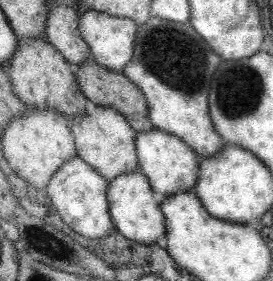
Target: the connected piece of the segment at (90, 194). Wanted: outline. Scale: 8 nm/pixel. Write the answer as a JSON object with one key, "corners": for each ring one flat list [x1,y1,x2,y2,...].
{"corners":[[76,154,60,165,55,176,52,176,51,180,48,181,45,193,56,207,62,223,79,236,98,240,98,238,106,238,116,232,114,223,111,222,107,186,107,179,88,166,88,163,85,163]]}

